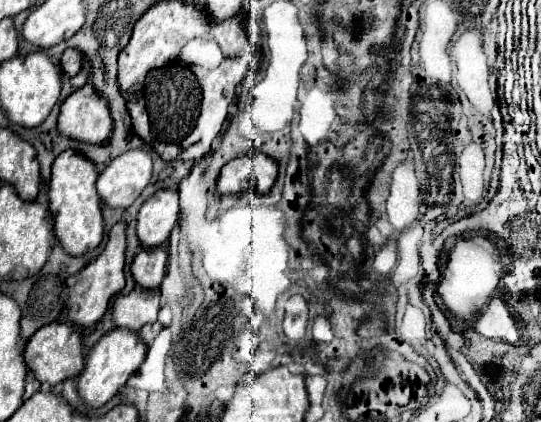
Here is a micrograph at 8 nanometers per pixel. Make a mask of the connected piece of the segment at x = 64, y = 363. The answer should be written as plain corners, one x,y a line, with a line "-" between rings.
50,323
50,325
40,327
26,345
24,361
40,383
56,385
60,381
80,375
80,371
84,369
84,351
82,351
82,339
80,339
78,329
66,323

